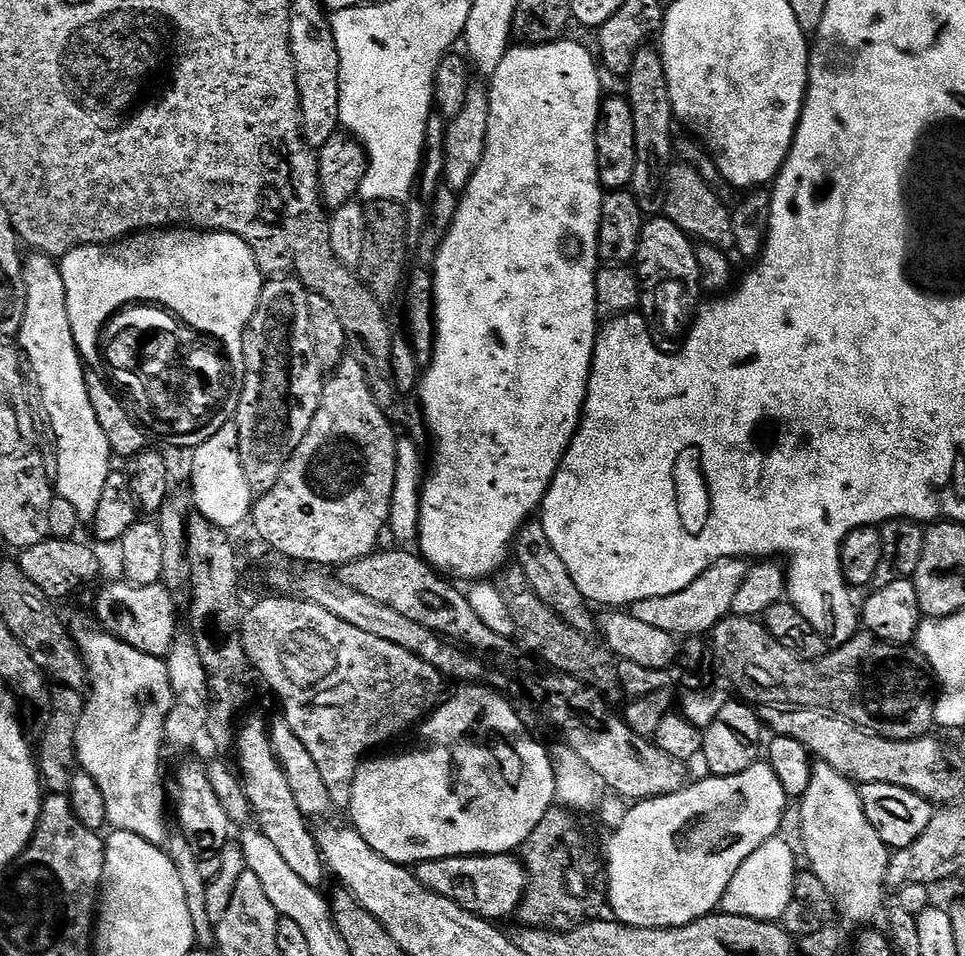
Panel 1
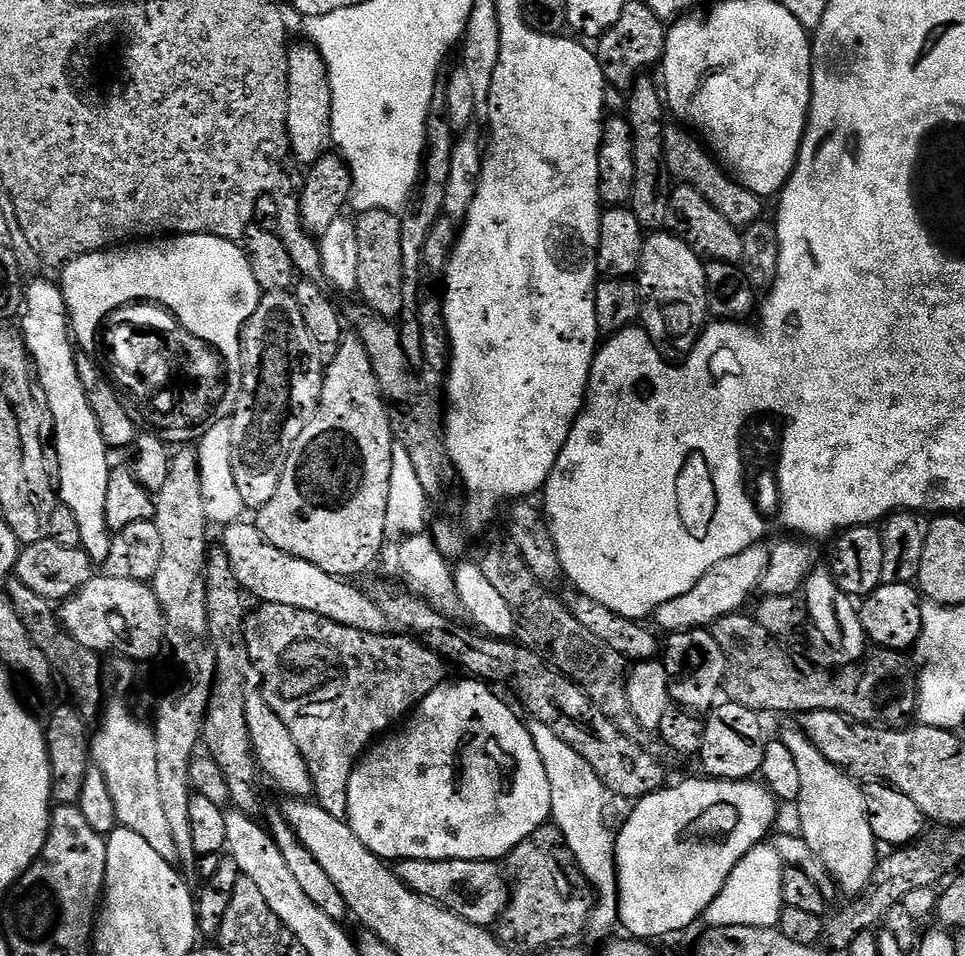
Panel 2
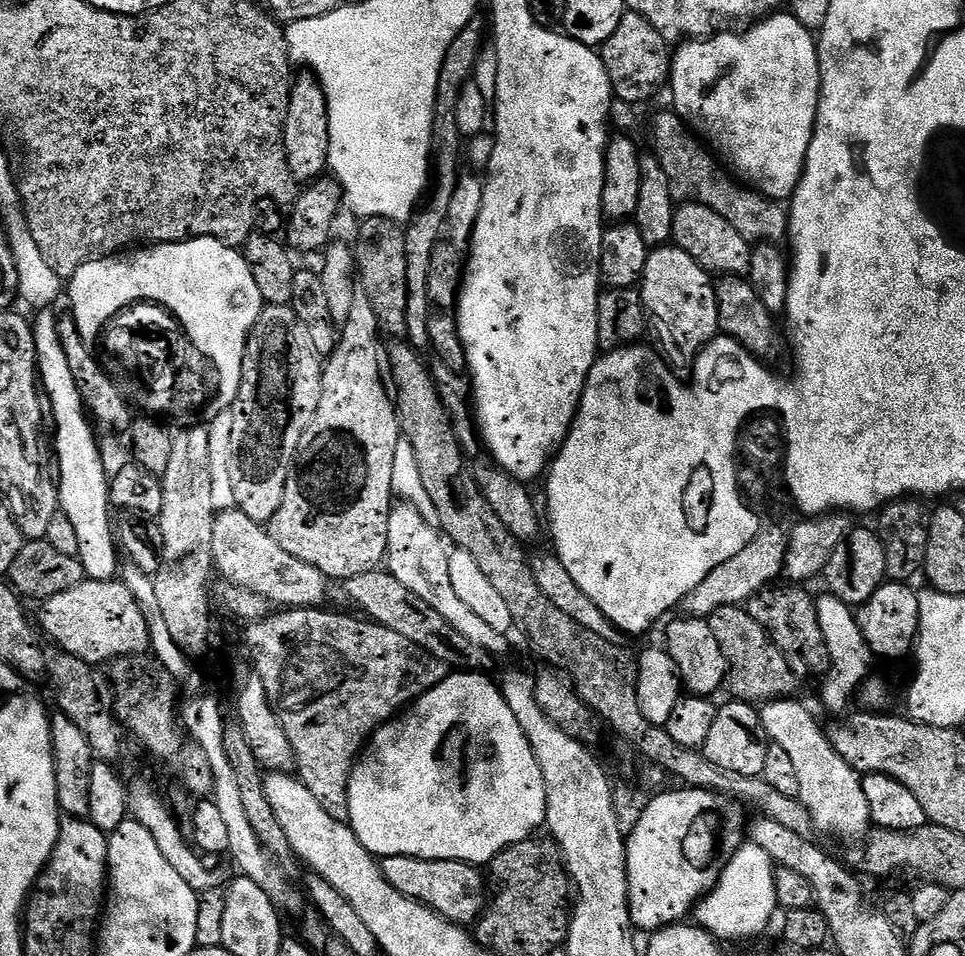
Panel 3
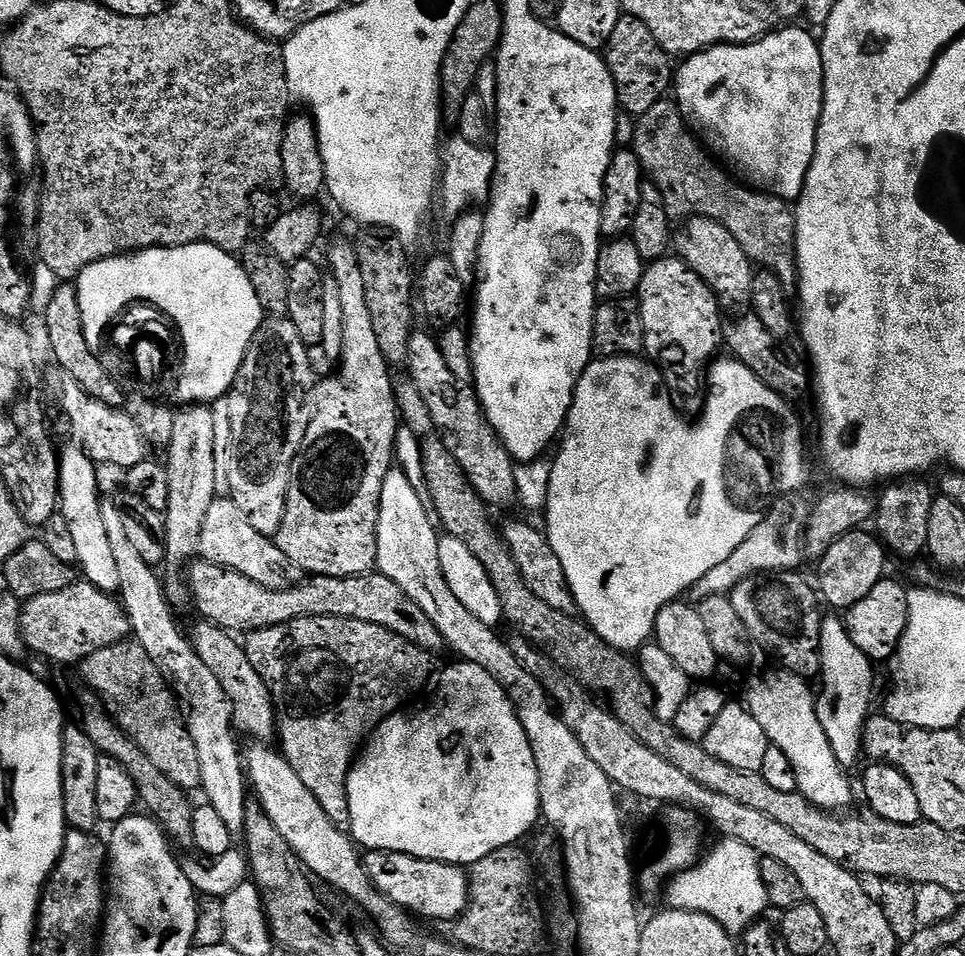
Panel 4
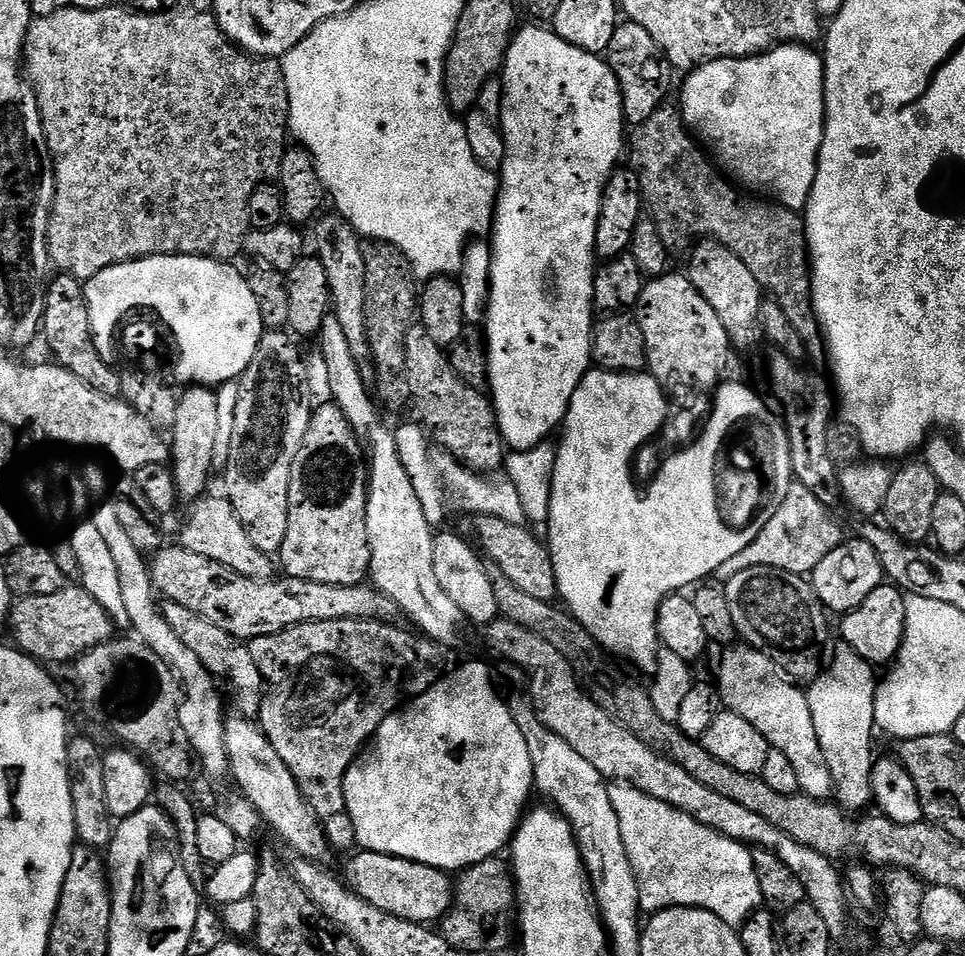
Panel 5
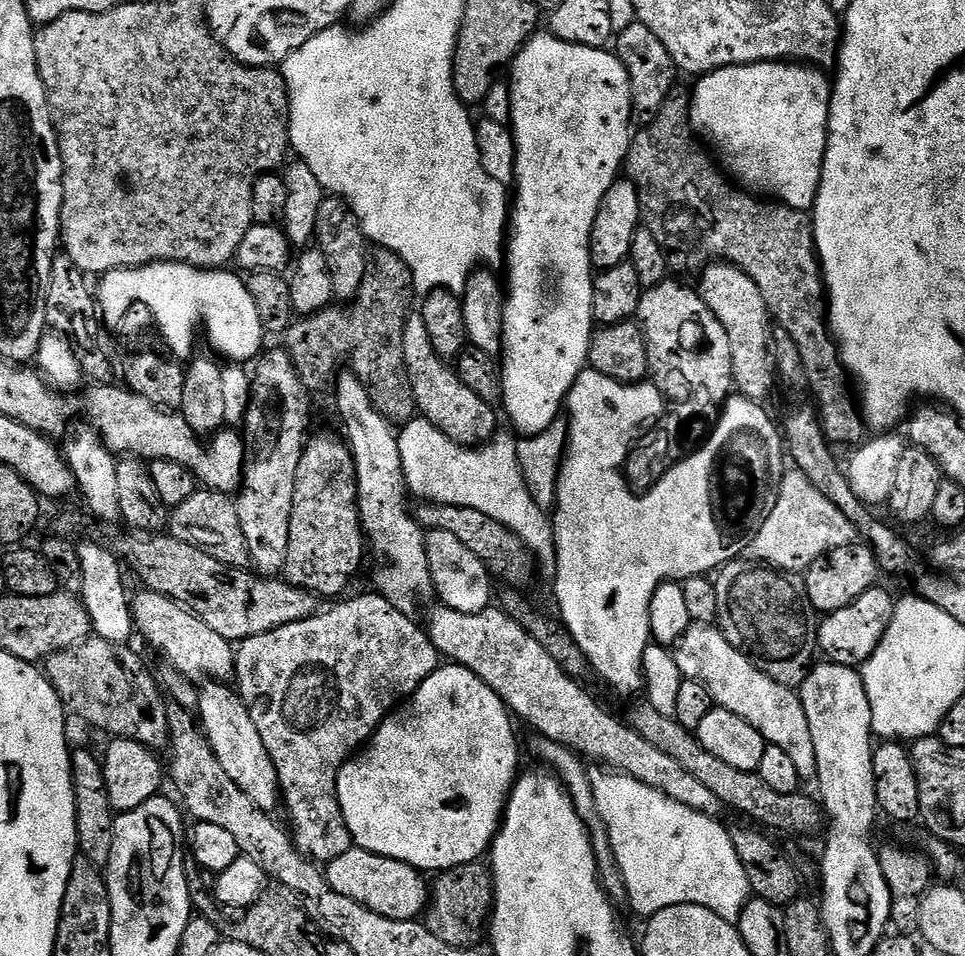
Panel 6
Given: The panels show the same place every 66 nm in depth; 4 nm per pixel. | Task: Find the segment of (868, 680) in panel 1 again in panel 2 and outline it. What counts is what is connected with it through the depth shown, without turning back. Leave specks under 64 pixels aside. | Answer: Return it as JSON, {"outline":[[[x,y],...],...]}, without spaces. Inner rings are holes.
{"outline":[[[737,614],[735,616],[727,616],[722,618],[716,624],[713,624],[710,631],[714,639],[718,642],[718,646],[722,646],[722,654],[726,654],[726,662],[728,663],[728,673],[724,679],[723,691],[726,693],[727,699],[734,704],[741,704],[750,710],[761,714],[767,712],[796,712],[795,714],[803,714],[806,712],[813,712],[814,710],[834,710],[842,713],[843,716],[848,716],[851,720],[861,720],[864,724],[875,724],[881,728],[898,728],[907,725],[909,721],[916,716],[916,693],[918,691],[918,676],[914,671],[912,672],[912,664],[907,659],[909,658],[905,653],[895,652],[889,648],[876,648],[869,651],[859,662],[848,662],[843,666],[841,672],[832,673],[828,668],[818,668],[814,664],[806,664],[797,662],[792,653],[786,651],[775,638],[768,633],[759,622],[757,622],[755,615]]]}

